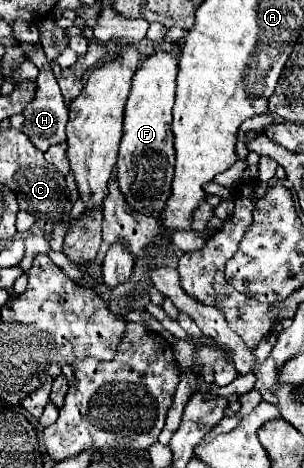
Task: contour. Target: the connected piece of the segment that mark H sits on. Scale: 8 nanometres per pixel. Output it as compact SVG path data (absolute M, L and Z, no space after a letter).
M34 47L34 55L30 55L30 61L40 69L38 77L36 77L36 97L26 105L24 109L24 125L22 125L22 133L26 133L30 137L30 141L40 149L40 151L48 151L48 147L52 145L58 145L58 143L64 143L66 141L66 123L68 123L68 109L64 105L64 99L62 99L62 93L60 93L60 87L56 83L56 77L52 73L52 67L50 67L50 61L46 59L44 51L36 49Z

